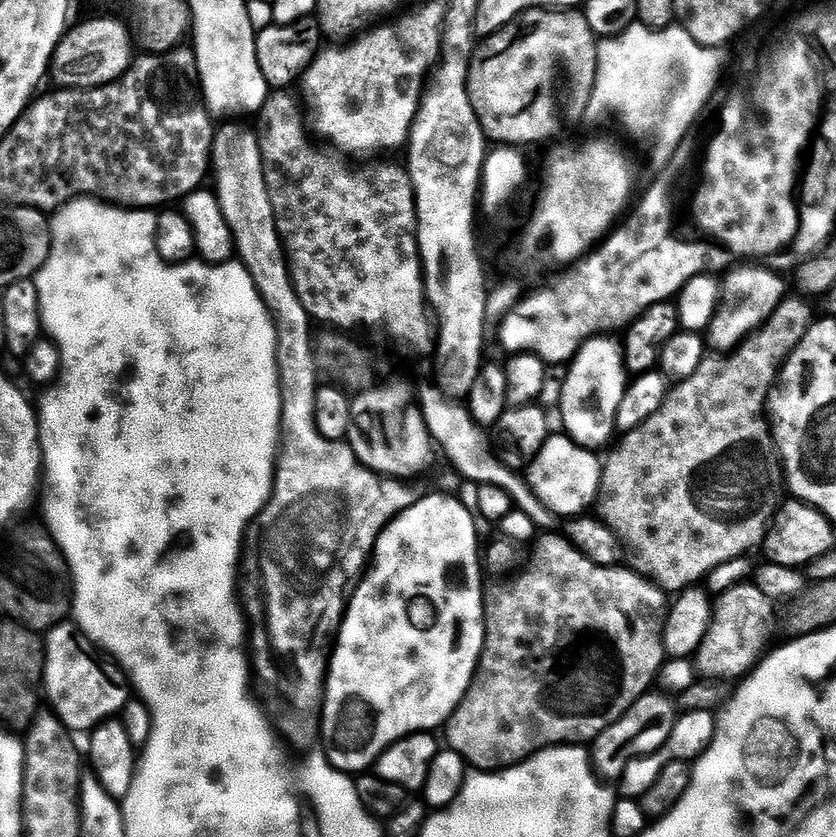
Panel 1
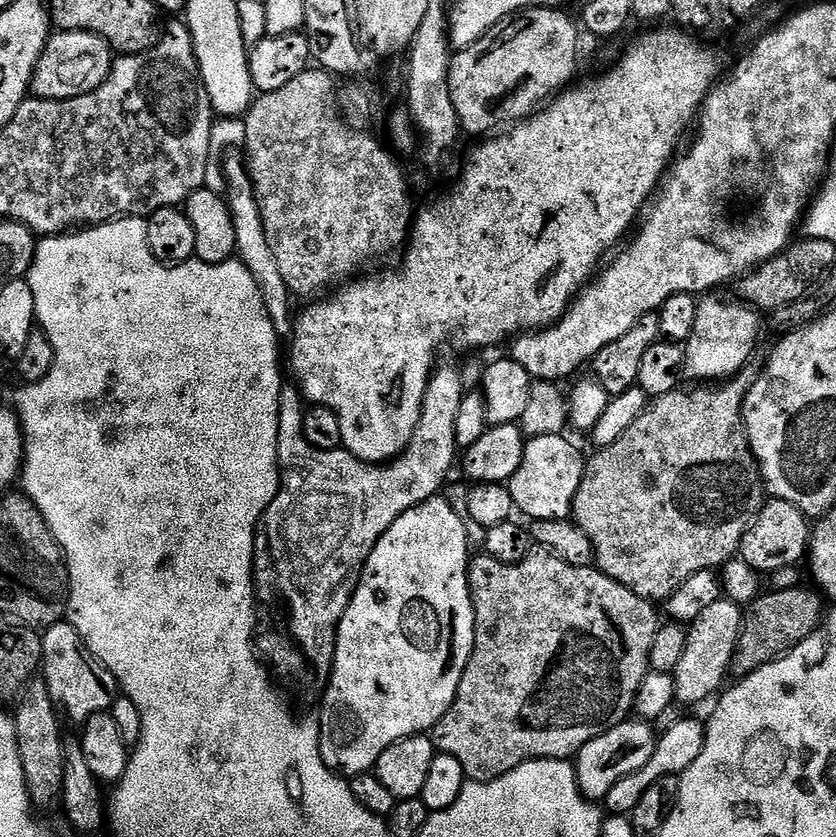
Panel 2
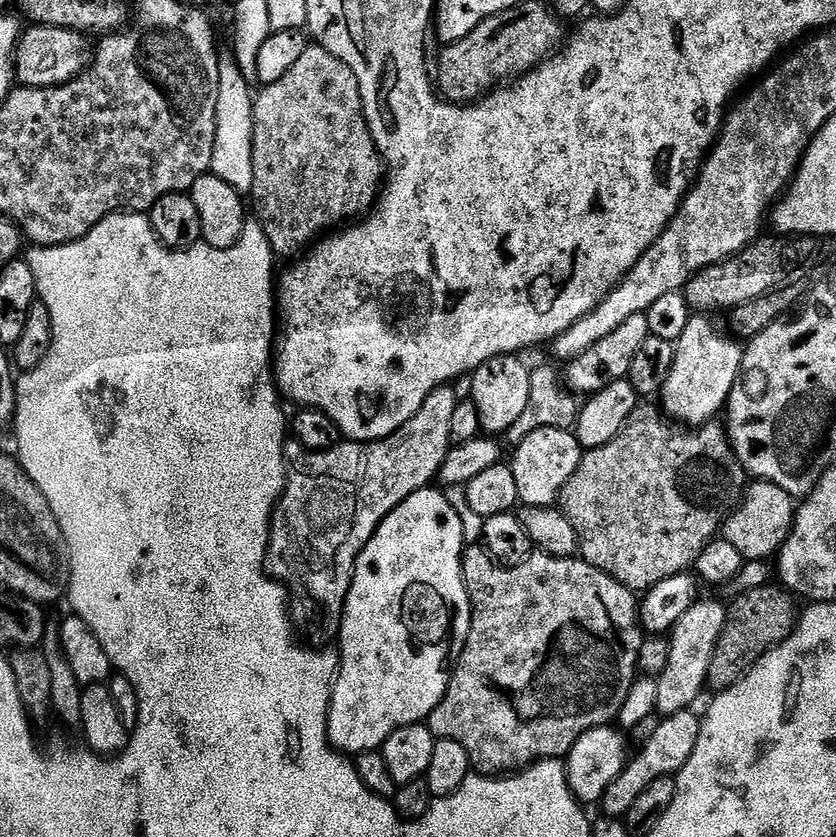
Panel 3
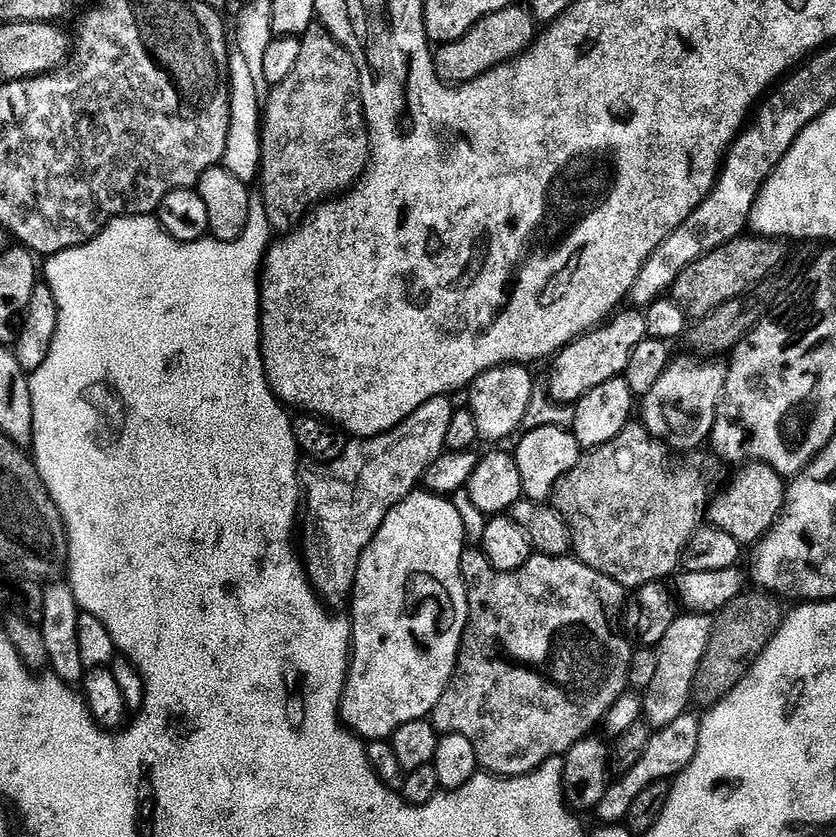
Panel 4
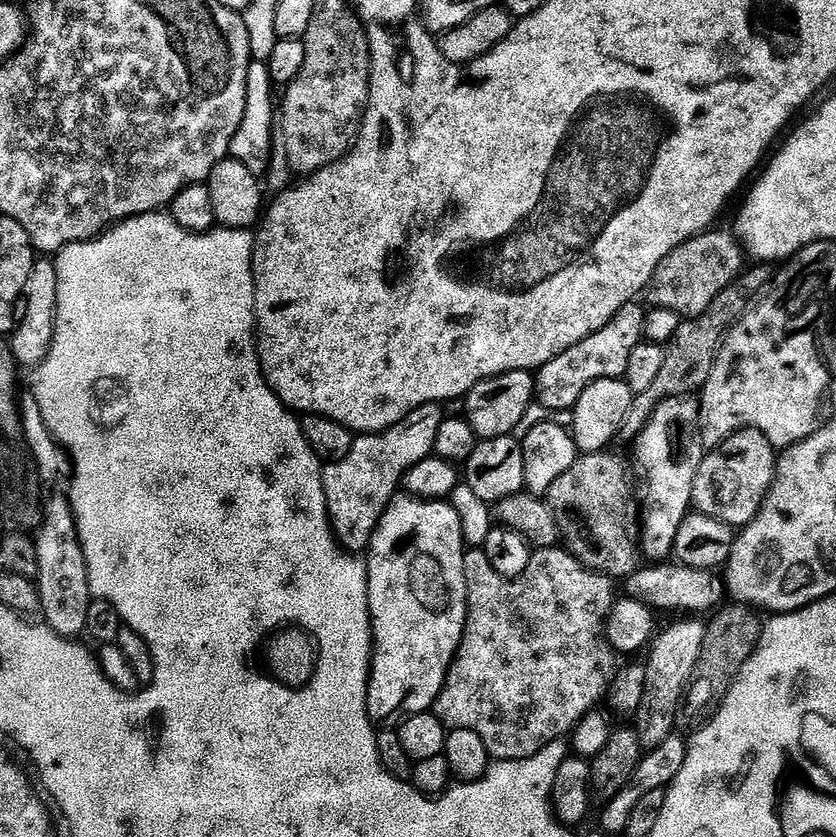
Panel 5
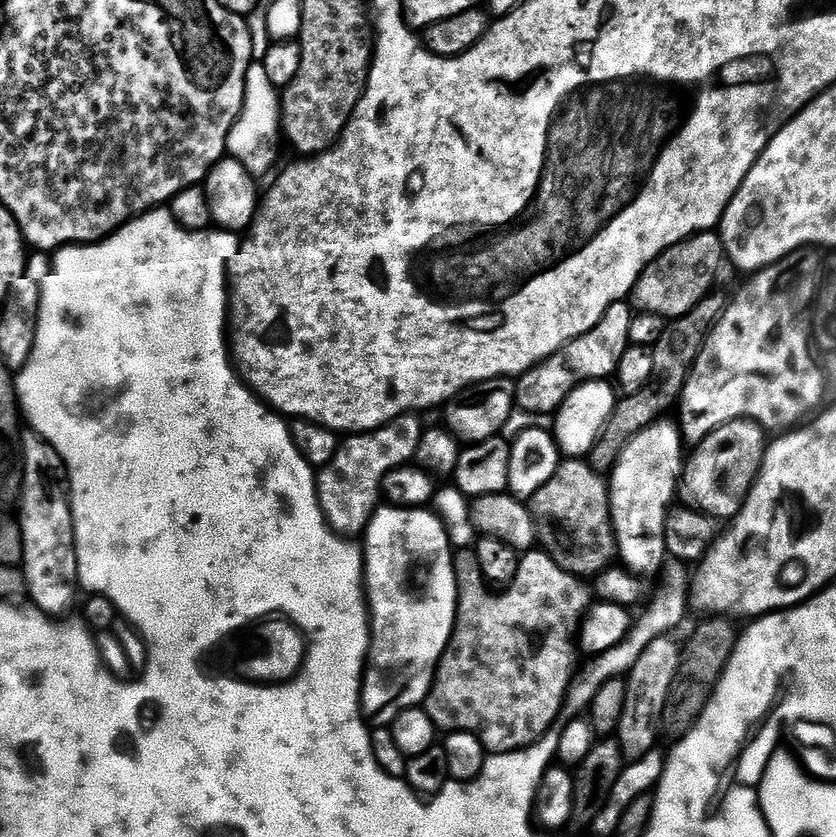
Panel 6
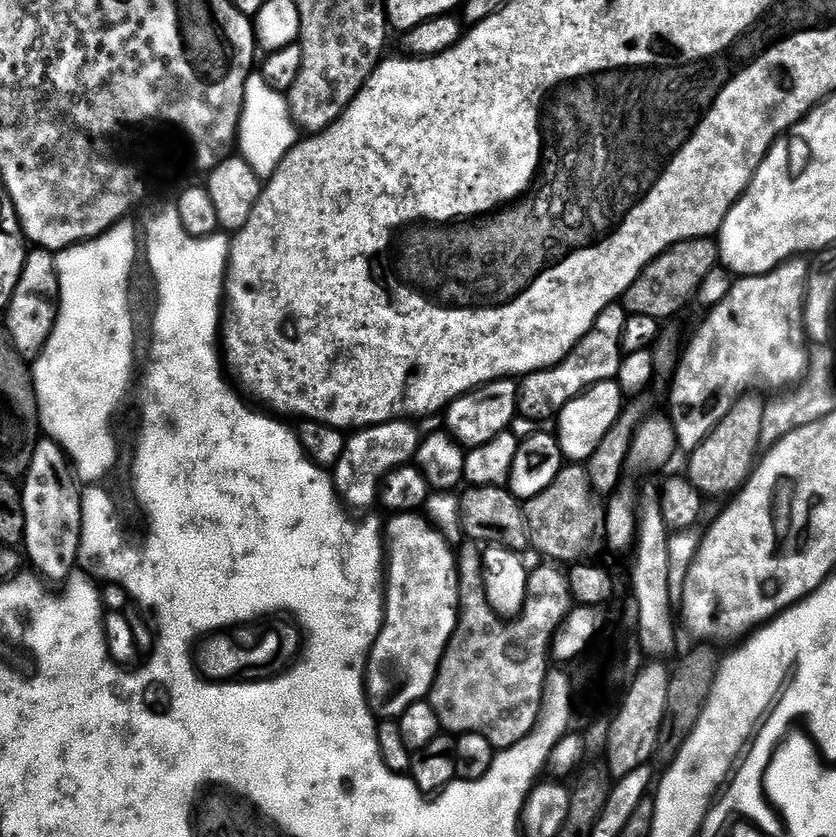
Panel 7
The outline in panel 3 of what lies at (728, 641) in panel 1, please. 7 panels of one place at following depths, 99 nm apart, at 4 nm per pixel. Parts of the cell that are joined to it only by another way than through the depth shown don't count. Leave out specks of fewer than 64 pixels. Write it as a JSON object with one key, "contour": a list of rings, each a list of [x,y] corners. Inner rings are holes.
{"contour":[[[700,598],[690,606],[681,620],[671,628],[669,661],[664,672],[658,676],[658,700],[656,712],[661,717],[689,711],[692,703],[706,692],[710,662],[714,658],[716,643],[730,624],[730,612],[716,600]]]}

